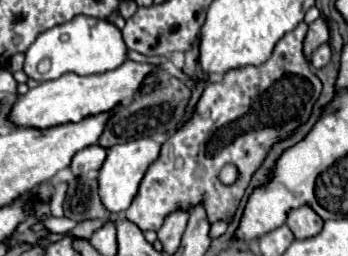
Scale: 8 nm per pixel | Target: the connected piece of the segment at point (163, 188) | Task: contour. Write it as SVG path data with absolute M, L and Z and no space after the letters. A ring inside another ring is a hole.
M300 23L294 31L284 35L284 39L280 39L280 43L276 43L268 63L244 67L240 71L230 71L228 75L224 75L222 81L210 83L204 89L202 97L196 103L192 117L174 135L170 135L162 143L158 159L148 167L148 171L138 187L136 199L132 201L132 205L126 211L128 221L138 225L142 231L148 231L148 229L158 231L170 213L192 211L196 205L202 205L206 209L206 217L210 223L216 223L216 221L230 223L234 219L236 209L244 197L244 191L246 191L252 175L260 169L260 165L266 159L272 145L294 135L294 131L310 119L312 107L322 93L322 83L310 69L306 55L302 51L306 31L308 31L308 25ZM226 163L234 163L240 169L240 181L232 187L222 185L218 179L218 173Z

